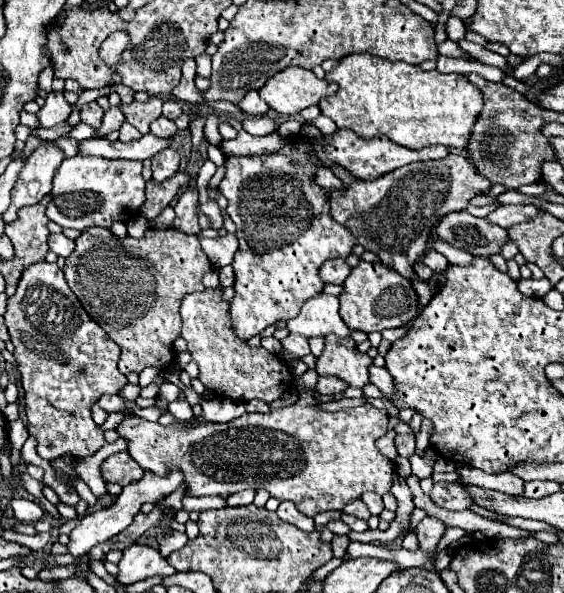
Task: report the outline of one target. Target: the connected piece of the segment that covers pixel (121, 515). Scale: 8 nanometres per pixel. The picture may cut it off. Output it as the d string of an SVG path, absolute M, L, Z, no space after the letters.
M174 467L174 471L172 471L170 475L166 475L166 477L154 475L154 473L150 473L150 471L144 473L140 481L122 487L122 493L116 497L116 501L114 501L110 507L104 507L104 509L100 509L100 511L96 511L96 513L90 513L90 515L86 515L86 517L80 519L80 523L70 531L70 543L66 545L68 553L74 555L74 557L86 555L94 545L104 543L104 541L112 539L114 535L118 535L120 531L124 531L124 529L132 523L134 515L140 511L140 507L142 507L144 503L156 505L156 503L160 503L160 499L168 497L168 495L170 495L176 487L180 487L180 485L182 485L182 473L178 471L178 467Z

